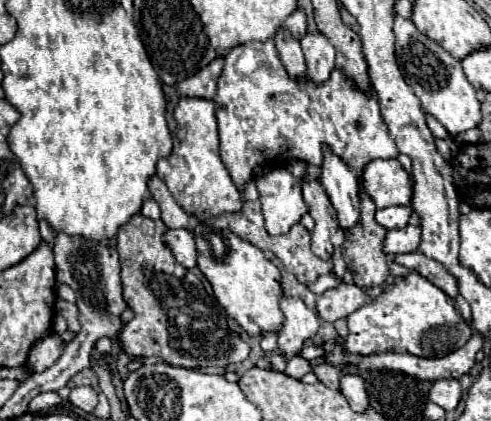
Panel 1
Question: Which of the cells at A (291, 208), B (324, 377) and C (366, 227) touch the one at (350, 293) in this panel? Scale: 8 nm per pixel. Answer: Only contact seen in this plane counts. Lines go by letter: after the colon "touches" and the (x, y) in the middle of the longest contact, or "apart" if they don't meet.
A: apart
B: apart
C: touches (359, 286)

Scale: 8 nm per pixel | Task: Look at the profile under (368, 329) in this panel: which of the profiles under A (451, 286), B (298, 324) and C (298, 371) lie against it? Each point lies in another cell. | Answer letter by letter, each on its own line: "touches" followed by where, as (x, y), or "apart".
A: touches (432, 283)
B: apart
C: apart

